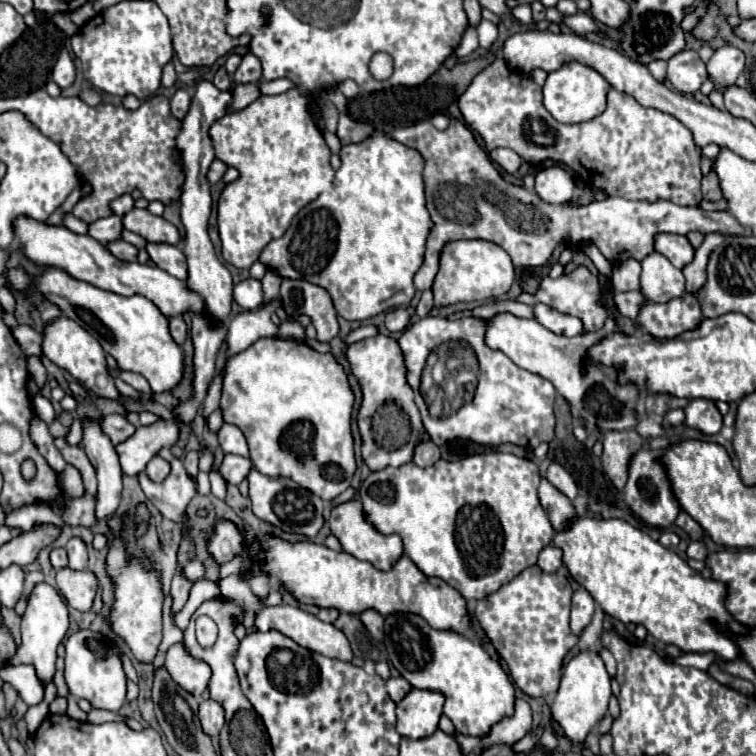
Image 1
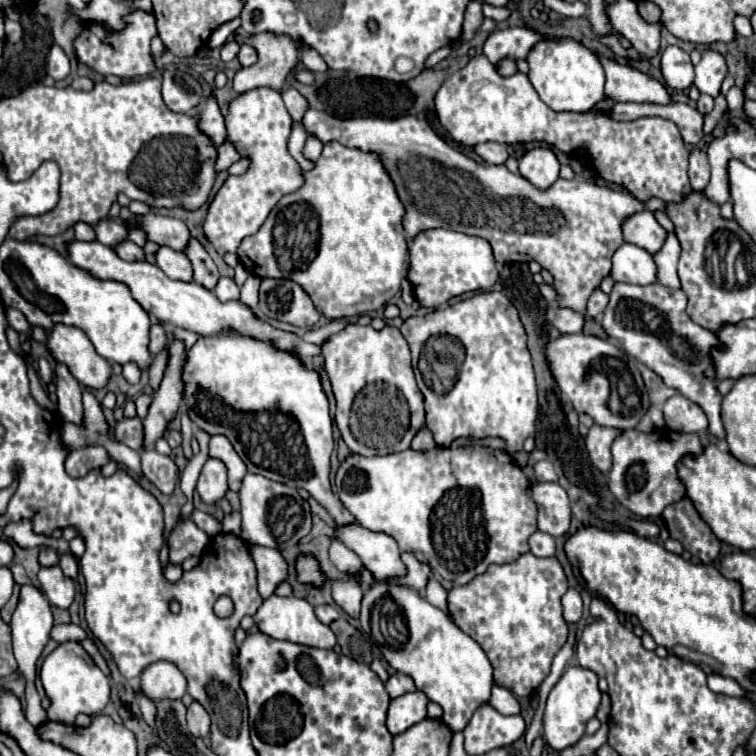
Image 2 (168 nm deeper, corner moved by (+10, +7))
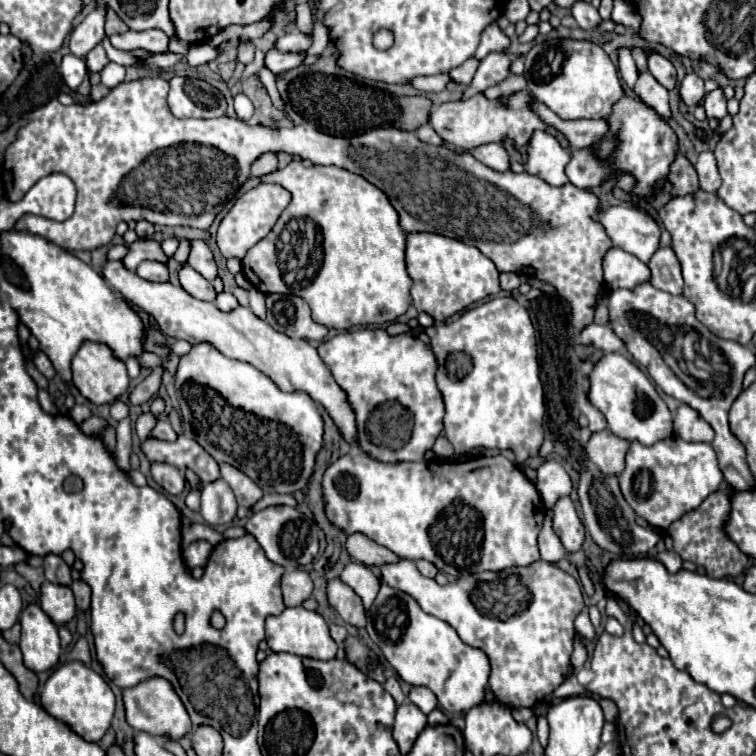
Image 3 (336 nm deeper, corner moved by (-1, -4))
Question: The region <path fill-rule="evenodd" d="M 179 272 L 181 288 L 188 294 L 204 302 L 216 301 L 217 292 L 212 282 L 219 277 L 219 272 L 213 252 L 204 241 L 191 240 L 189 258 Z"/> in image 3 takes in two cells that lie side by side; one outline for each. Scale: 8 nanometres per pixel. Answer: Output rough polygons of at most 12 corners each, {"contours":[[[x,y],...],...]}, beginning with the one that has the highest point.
{"contours":[[[191,240],[186,263],[211,283],[219,277],[212,250]],[[184,264],[179,272],[181,288],[198,300],[213,303],[213,284]]]}

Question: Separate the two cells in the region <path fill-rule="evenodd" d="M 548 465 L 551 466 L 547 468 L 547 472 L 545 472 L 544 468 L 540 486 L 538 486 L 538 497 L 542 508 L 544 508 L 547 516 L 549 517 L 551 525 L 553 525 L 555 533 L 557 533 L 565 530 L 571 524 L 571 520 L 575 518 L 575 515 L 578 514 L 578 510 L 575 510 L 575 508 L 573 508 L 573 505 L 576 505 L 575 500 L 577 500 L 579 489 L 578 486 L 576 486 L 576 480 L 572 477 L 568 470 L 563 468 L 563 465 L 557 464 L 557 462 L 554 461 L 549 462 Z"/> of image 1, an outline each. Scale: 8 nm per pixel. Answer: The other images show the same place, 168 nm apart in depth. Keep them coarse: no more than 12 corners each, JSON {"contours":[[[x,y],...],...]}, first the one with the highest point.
{"contours":[[[554,461],[542,476],[571,501],[577,500],[576,480]],[[543,476],[538,497],[555,533],[578,510]]]}

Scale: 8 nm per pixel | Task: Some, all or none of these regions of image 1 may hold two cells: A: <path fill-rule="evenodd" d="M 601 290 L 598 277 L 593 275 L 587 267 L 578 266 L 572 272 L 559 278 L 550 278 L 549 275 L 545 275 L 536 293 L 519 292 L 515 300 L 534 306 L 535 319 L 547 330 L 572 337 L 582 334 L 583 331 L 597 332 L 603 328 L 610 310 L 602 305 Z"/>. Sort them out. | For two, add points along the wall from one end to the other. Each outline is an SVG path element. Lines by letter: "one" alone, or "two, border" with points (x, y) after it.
A: two, border (533, 305), (536, 302), (544, 303), (557, 311), (574, 315), (582, 323), (584, 330)

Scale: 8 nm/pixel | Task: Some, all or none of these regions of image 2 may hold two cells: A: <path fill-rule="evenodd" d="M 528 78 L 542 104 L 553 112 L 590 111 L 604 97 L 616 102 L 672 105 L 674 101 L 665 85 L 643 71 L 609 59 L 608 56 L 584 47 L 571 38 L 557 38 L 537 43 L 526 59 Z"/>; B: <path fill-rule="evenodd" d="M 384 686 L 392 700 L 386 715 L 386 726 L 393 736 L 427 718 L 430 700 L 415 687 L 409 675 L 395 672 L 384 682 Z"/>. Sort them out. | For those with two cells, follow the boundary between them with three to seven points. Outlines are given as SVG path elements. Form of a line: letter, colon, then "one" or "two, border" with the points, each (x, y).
A: two, border (594, 52), (605, 75), (603, 92), (606, 96)
B: two, border (418, 690), (405, 692), (391, 699)

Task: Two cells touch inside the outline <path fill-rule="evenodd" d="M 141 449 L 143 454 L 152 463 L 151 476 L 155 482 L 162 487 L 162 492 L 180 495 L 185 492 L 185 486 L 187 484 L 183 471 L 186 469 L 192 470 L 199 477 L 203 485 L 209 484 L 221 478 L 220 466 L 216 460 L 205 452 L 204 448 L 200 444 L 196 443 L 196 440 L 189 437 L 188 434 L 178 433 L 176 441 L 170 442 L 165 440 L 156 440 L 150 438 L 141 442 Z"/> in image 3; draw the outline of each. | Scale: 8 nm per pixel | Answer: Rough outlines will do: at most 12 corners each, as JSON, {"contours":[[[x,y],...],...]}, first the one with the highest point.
{"contours":[[[186,433],[148,437],[151,463],[190,469],[203,485],[221,478],[218,462]],[[154,462],[151,476],[162,492],[185,492],[183,471],[166,463]]]}

